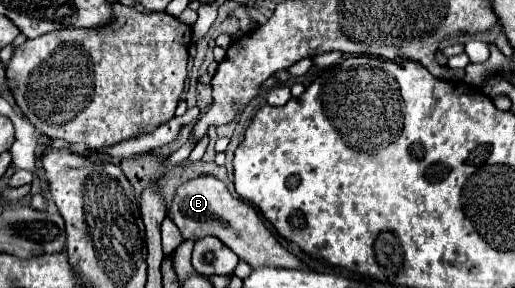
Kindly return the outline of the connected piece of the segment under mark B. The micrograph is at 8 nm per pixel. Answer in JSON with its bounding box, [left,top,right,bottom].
[169,174,301,268]

